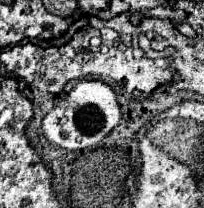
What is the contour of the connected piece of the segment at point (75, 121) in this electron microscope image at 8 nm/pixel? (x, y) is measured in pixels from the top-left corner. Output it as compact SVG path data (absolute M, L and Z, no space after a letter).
M81 79L45 117L41 123L49 143L63 149L85 149L97 145L121 119L121 109L113 89L97 79Z

